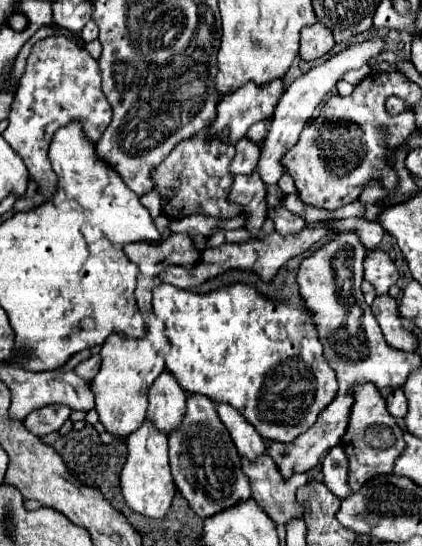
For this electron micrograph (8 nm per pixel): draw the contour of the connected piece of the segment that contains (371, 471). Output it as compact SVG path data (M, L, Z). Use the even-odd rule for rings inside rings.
M371 384L357 386L351 422L341 438L341 446L349 458L349 486L353 492L357 492L363 486L363 482L379 474L389 474L393 470L393 462L403 452L405 446L403 432L397 420L387 412L385 400L379 396L379 390L375 386Z

